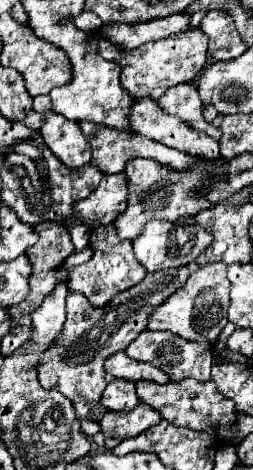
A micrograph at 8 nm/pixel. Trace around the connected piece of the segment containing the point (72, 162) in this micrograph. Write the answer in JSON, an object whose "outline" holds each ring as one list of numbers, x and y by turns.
{"outline":[[45,112,43,128,39,130,51,152,69,168,81,168,91,162,91,146,79,124,55,112]]}

